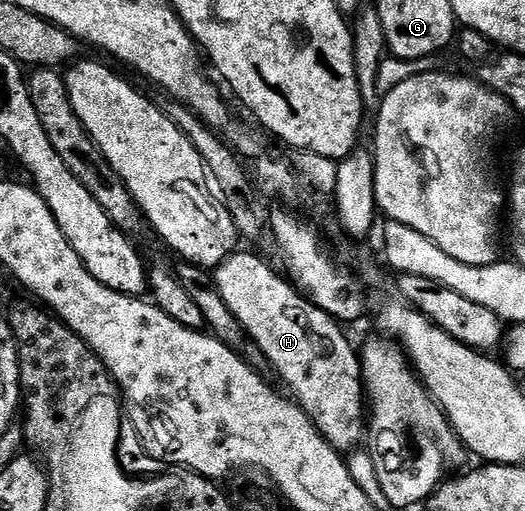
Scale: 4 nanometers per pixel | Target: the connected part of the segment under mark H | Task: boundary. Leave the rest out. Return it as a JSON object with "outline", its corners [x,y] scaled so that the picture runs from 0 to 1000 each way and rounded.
{"outline":[[[451,491],[411,521],[408,556],[430,601],[438,601],[476,667],[495,681],[497,695],[526,720],[528,734],[549,751],[547,767],[560,779],[571,802],[625,861],[629,875],[650,890],[669,888],[686,871],[684,863],[691,855],[695,861],[697,855],[697,777],[680,677],[670,677],[648,654],[650,638],[638,620],[613,609],[592,589],[575,585],[571,568],[528,534],[499,505],[486,503],[480,495]]]}

